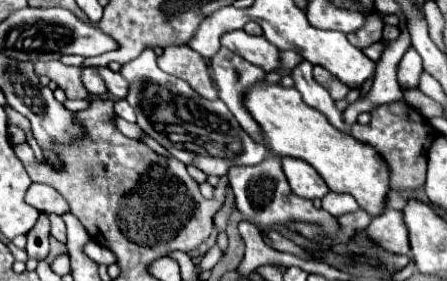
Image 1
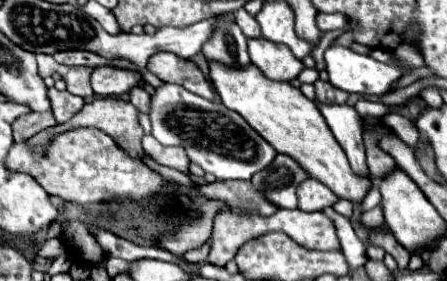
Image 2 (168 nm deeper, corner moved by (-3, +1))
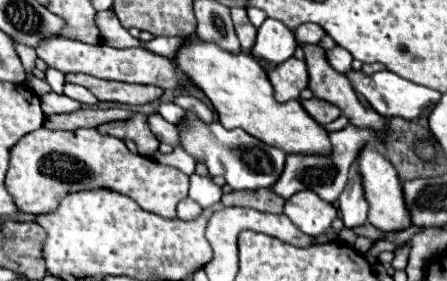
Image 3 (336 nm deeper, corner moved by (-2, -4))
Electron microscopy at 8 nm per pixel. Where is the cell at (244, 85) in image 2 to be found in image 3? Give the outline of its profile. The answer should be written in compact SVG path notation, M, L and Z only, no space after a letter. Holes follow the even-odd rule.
M191 40L175 58L177 66L211 100L225 128L243 128L257 140L285 150L287 154L331 154L329 132L305 114L299 100L277 102L265 70L249 54L229 54L217 44Z

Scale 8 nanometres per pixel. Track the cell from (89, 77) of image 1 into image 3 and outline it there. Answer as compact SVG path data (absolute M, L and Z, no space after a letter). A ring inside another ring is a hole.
M67 74L65 80L85 86L101 102L119 102L119 104L135 106L135 104L147 104L151 100L159 100L159 96L163 94L163 90L157 86L109 82L109 80L101 80L101 78L93 78L93 76L85 76L85 74Z

